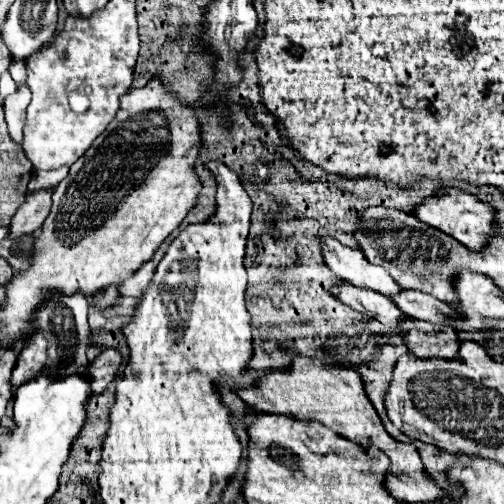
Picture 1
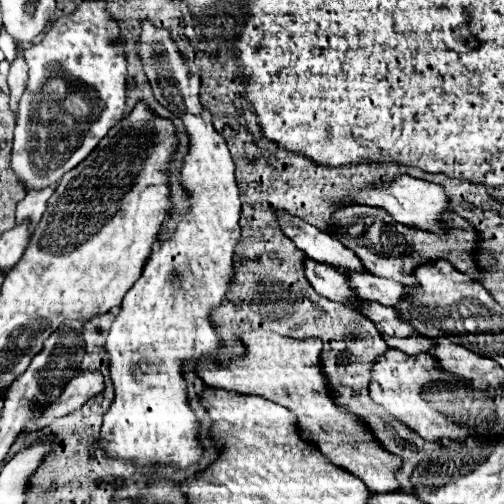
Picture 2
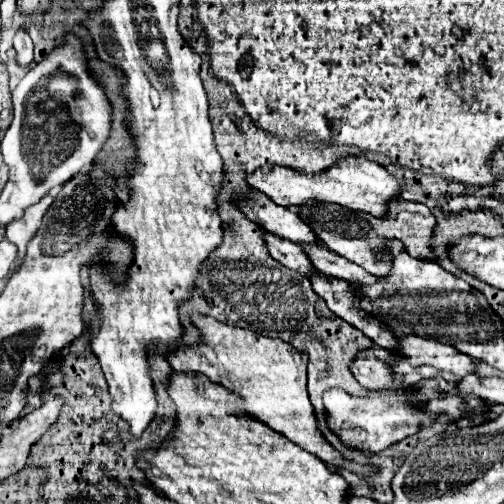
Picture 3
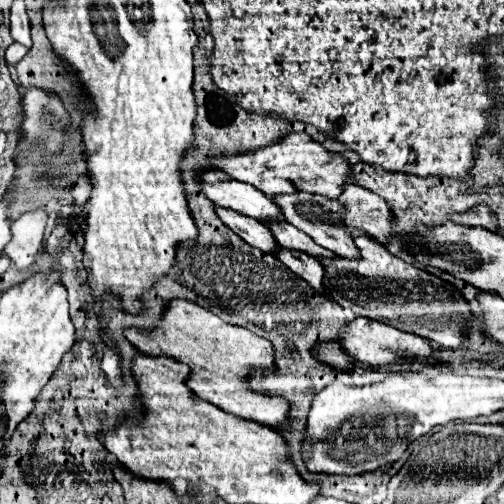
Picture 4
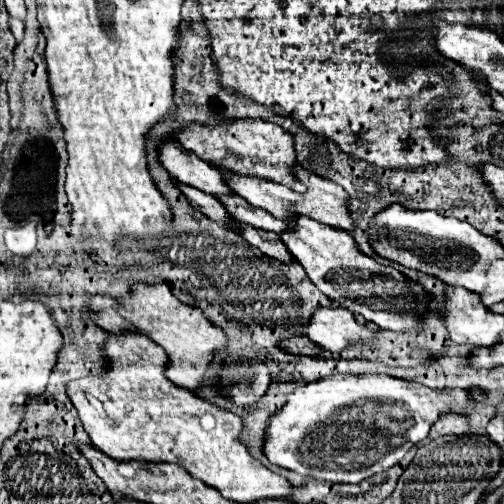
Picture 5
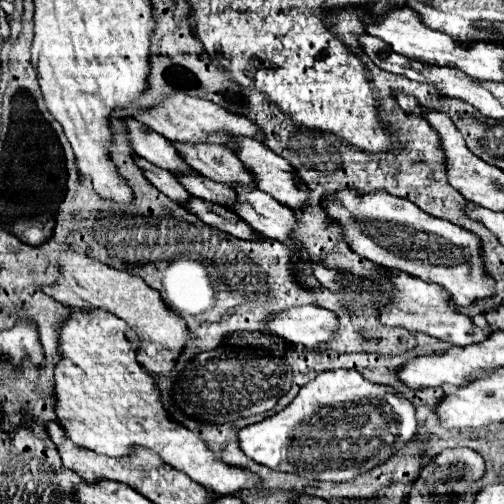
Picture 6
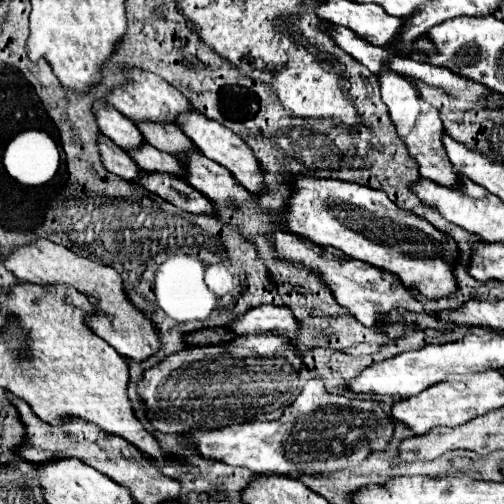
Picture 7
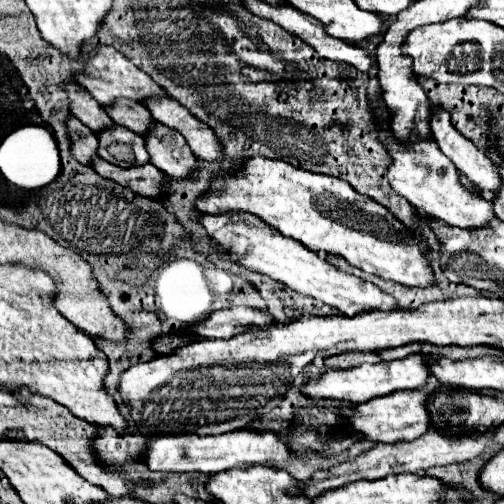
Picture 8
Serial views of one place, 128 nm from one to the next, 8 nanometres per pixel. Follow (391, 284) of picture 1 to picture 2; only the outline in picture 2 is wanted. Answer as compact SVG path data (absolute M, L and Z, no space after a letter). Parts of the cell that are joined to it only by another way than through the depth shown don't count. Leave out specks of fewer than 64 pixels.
M278 212L278 218L280 218L280 226L282 226L284 234L288 238L292 238L294 244L302 252L306 252L308 258L328 264L342 272L350 272L350 274L368 272L364 268L364 264L360 262L360 258L352 250L348 250L340 240L336 240L336 236L328 236L326 232L318 230L316 226L312 226L300 218L282 214L282 212Z

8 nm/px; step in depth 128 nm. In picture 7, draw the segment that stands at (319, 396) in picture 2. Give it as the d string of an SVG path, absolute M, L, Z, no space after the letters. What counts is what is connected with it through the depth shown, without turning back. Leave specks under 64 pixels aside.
M42 238L16 248L16 252L4 264L10 268L10 272L16 274L20 282L62 284L86 294L96 308L96 320L92 320L92 328L96 328L96 334L108 340L108 344L112 344L116 352L120 352L124 358L144 362L162 350L162 336L158 326L132 304L124 290L124 280L112 266L94 262L90 258L82 258L62 244L54 244Z

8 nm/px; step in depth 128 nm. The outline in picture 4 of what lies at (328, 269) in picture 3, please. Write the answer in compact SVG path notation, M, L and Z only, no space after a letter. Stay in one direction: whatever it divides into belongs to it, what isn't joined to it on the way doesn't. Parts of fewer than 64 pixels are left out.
M272 224L272 226L268 226L268 228L272 230L272 234L276 236L276 240L278 240L284 248L294 248L294 250L304 252L304 254L308 254L308 256L312 256L312 258L318 258L318 260L322 260L322 258L328 258L328 260L338 258L334 252L328 252L326 248L318 246L308 234L304 234L302 230L294 228L292 224Z

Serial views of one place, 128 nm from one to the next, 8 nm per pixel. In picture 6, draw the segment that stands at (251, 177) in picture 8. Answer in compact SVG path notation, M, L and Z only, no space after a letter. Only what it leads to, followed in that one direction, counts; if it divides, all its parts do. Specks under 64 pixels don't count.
M338 192L324 196L324 208L330 218L342 224L346 242L358 256L390 270L402 270L424 282L436 282L448 290L462 308L470 308L478 300L496 294L496 280L486 272L482 258L482 240L474 232L426 214L410 200L396 198L388 192L368 196Z

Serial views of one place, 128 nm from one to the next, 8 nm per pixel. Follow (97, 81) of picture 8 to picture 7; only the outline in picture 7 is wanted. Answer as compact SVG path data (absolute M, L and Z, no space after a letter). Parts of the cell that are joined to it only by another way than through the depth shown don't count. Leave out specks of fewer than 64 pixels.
M132 70L128 84L122 88L116 88L108 96L108 102L130 120L150 120L150 122L168 122L168 124L176 124L180 114L194 110L192 102L182 92L172 88L166 80L162 80L156 74L140 72L140 70Z

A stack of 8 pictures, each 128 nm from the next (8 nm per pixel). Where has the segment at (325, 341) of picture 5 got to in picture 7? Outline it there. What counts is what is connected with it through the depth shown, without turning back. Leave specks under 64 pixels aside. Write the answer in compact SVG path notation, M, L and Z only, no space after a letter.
M264 304L242 314L232 324L232 330L238 334L274 334L294 340L302 332L302 322L296 320L292 310L286 306Z

